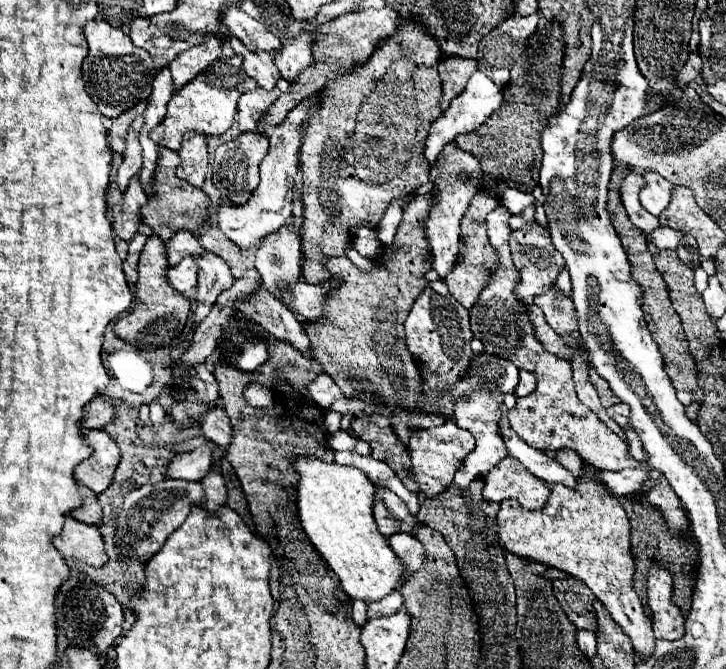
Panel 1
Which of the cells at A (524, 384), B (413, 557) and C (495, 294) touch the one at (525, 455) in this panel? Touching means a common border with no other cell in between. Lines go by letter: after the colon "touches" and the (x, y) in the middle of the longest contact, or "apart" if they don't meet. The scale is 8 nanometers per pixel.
A: apart
B: apart
C: touches (529, 444)

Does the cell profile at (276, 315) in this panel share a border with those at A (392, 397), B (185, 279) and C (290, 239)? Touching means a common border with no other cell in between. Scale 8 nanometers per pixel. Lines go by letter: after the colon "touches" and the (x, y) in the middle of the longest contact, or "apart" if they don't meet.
A: touches (309, 341)
B: apart
C: touches (275, 297)

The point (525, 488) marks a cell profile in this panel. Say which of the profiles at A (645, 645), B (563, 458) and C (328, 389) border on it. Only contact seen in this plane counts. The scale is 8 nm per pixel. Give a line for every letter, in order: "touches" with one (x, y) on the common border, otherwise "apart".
A: touches (526, 506)
B: apart
C: apart

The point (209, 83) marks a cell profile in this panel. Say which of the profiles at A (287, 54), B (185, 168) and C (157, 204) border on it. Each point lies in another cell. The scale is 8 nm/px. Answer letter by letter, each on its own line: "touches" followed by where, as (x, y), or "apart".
A: apart
B: touches (188, 132)
C: touches (169, 148)

